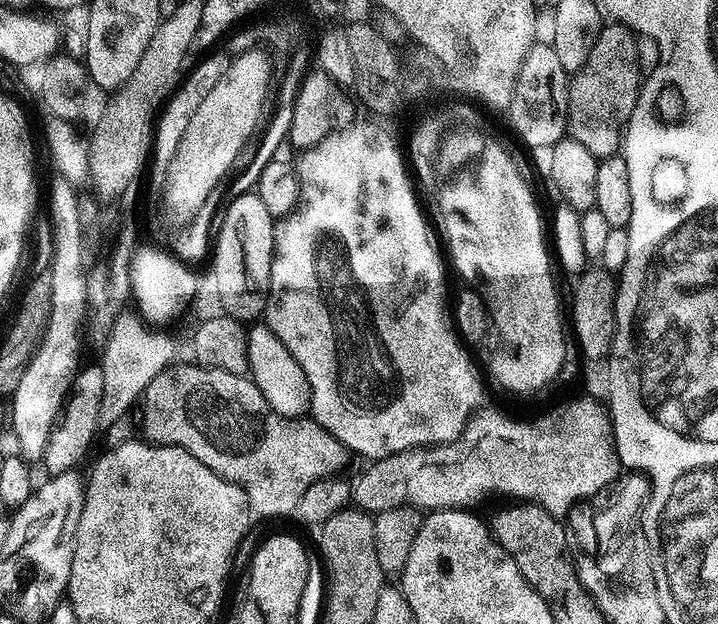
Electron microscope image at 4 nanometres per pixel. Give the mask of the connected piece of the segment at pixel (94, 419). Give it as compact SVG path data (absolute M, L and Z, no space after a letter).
M85 363L73 378L70 395L65 399L59 421L52 430L49 442L46 444L42 467L45 473L62 474L79 469L84 455L92 448L96 440L96 432L101 431L100 415L102 414L102 370L99 363Z

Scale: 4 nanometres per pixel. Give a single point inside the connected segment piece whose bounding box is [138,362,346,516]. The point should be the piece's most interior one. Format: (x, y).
(220, 418)

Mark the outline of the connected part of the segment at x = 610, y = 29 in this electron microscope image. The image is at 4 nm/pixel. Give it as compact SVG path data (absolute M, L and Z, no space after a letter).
M622 24L603 25L584 66L573 73L568 84L567 133L600 160L621 149L624 129L640 96L642 72L640 76L635 39L635 33Z

